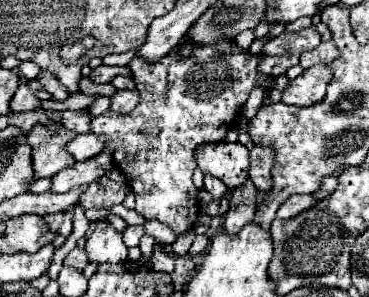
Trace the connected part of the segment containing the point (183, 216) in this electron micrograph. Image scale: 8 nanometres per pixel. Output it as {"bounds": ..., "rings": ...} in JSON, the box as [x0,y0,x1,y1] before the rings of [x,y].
{"bounds":[92,38,274,234],"rings":[[[184,38],[158,62],[148,62],[140,56],[132,58],[126,66],[130,68],[132,78],[136,80],[136,88],[140,90],[140,102],[136,110],[128,114],[104,112],[92,120],[92,130],[106,136],[106,146],[114,152],[114,162],[118,164],[126,180],[130,180],[130,188],[136,194],[136,212],[140,212],[144,218],[154,218],[168,224],[172,230],[176,230],[176,234],[192,228],[200,212],[198,188],[192,182],[192,172],[196,168],[194,150],[202,144],[222,142],[228,128],[236,124],[242,112],[240,108],[246,104],[252,88],[272,88],[274,84],[274,78],[258,72],[258,56],[250,54],[248,48],[236,48],[236,42],[232,38],[220,38],[212,46],[194,46],[192,54],[188,58],[182,58],[180,50],[186,46],[186,40],[188,38]]]}

